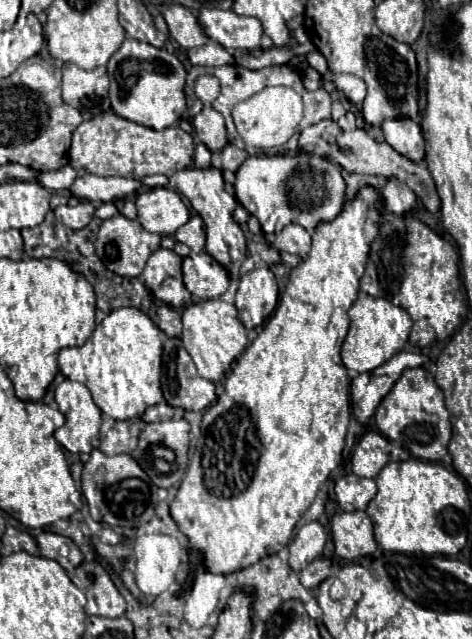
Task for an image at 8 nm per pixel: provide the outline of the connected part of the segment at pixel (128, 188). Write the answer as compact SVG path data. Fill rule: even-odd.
M85 173L75 179L71 185L71 193L85 201L107 203L115 199L127 199L135 191L141 189L141 183L137 179L125 179L125 177L99 177Z

